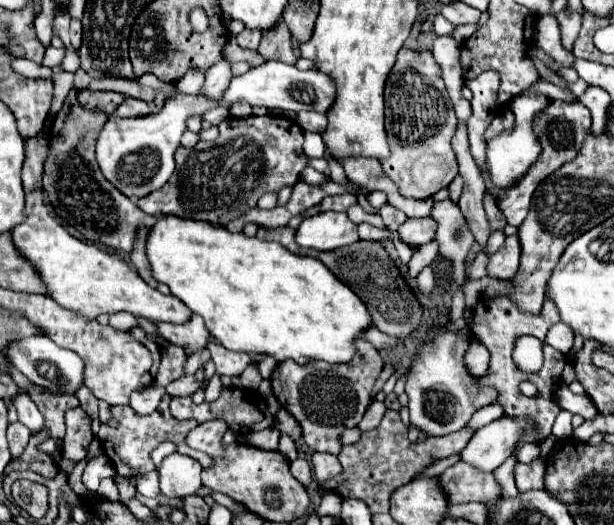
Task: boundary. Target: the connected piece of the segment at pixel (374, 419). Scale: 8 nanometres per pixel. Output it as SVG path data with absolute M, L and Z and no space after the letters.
M372 401L372 403L368 405L368 409L366 409L366 413L364 413L358 429L360 429L360 431L370 431L370 429L378 427L380 421L382 421L384 411L386 411L386 405L384 405L382 401Z

